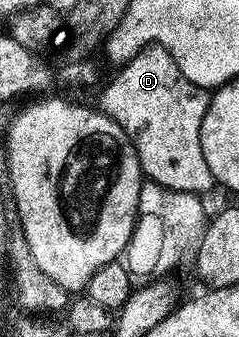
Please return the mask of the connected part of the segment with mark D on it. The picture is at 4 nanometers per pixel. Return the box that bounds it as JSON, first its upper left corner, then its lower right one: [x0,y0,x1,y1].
[99,45,214,195]

